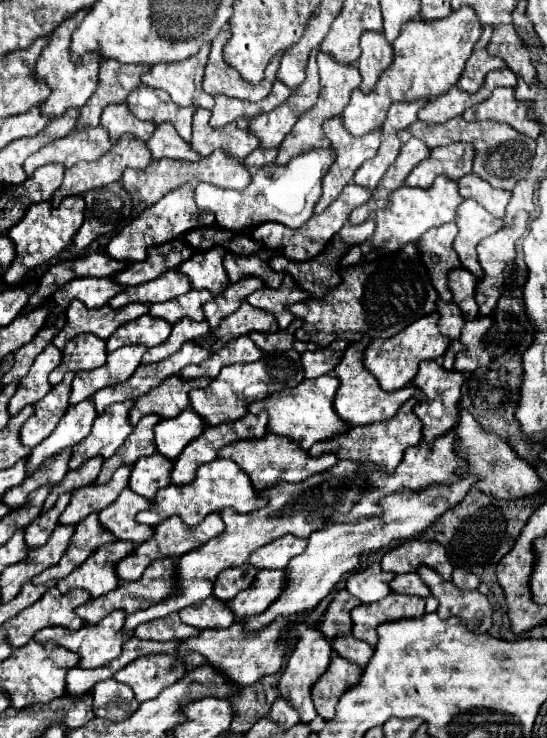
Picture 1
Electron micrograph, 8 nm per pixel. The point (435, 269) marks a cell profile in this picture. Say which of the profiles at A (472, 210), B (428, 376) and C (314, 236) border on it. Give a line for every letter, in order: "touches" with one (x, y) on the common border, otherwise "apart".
A: touches (453, 242)
B: apart
C: apart

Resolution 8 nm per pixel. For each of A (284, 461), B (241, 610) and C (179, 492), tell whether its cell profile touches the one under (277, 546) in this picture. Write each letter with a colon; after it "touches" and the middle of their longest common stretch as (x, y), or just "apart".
A: apart
B: touches (270, 569)
C: apart

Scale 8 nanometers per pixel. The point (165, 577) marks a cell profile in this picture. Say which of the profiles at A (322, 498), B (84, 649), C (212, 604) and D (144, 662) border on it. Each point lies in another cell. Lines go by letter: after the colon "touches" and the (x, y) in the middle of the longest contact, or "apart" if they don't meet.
A: touches (162, 599)
B: touches (106, 615)
C: apart
D: apart

